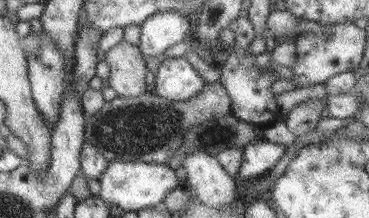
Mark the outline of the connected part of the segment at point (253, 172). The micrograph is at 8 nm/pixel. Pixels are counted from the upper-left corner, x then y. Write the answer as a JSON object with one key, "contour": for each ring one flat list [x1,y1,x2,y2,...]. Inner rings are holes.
{"contour":[[258,139,245,145,236,178,239,184,256,179,269,173,286,154,286,148,281,144]]}

